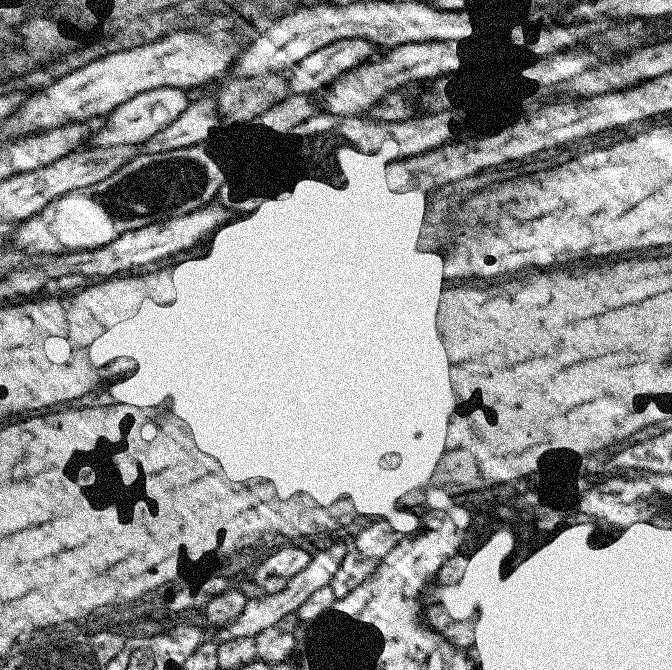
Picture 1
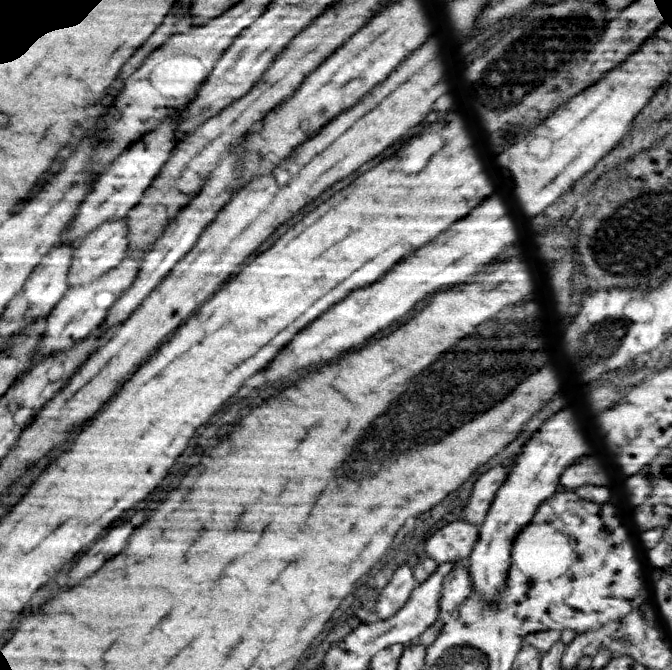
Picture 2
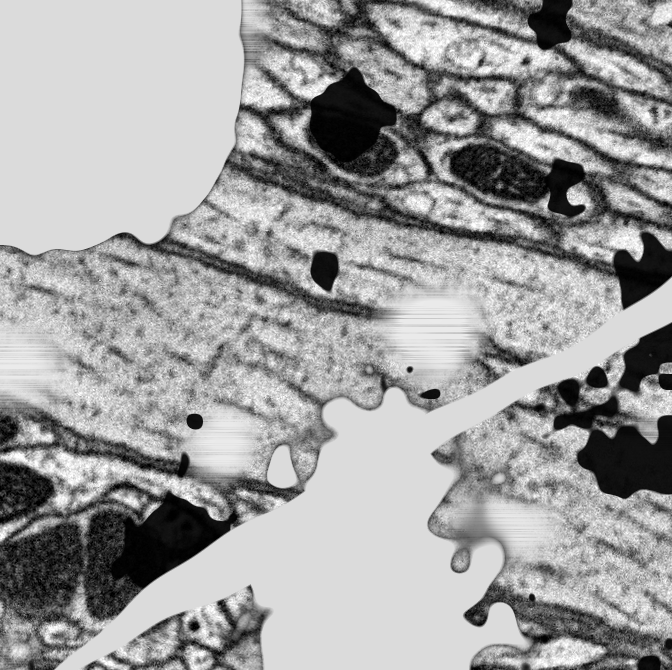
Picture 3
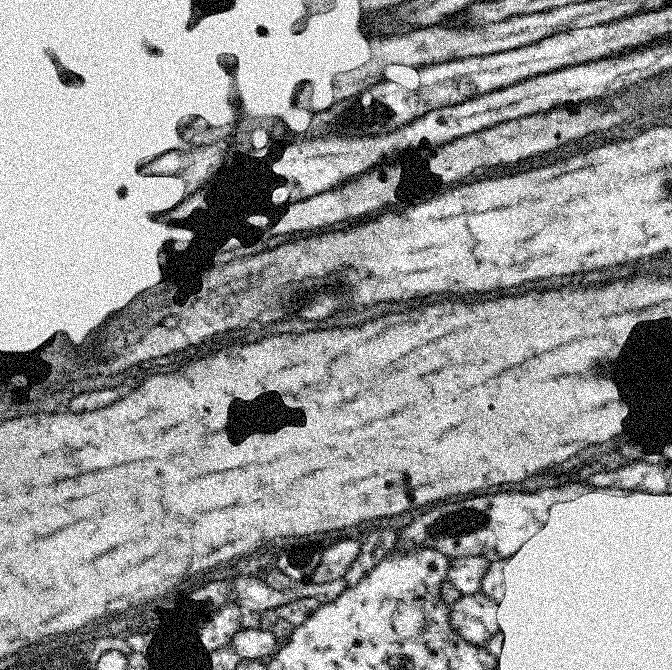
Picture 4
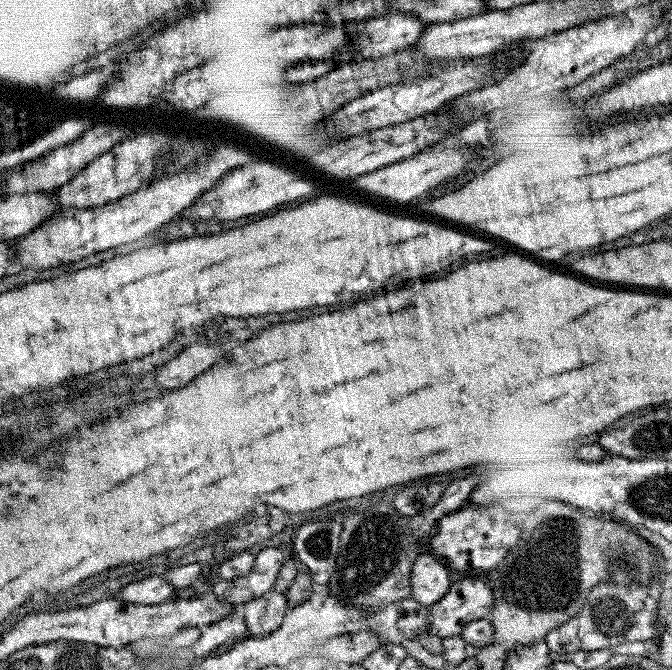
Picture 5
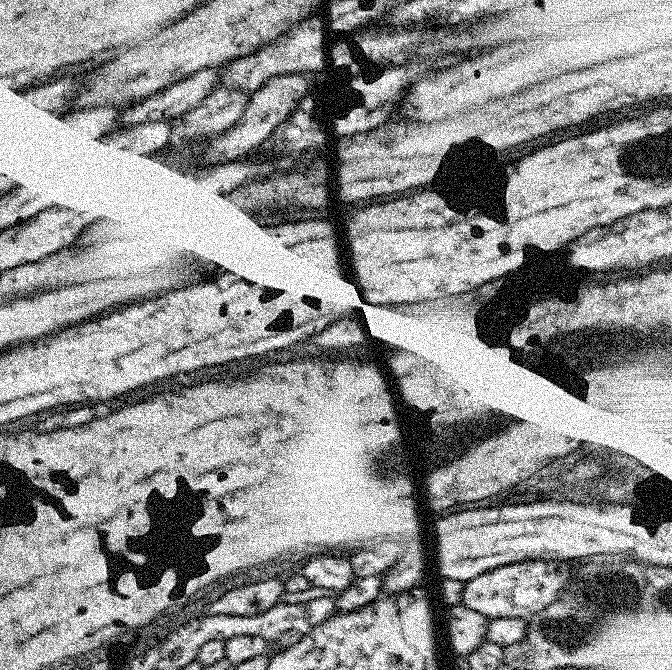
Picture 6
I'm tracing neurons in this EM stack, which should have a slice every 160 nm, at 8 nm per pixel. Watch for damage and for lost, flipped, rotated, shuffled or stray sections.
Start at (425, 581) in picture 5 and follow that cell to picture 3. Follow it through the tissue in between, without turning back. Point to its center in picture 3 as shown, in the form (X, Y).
(244, 604)

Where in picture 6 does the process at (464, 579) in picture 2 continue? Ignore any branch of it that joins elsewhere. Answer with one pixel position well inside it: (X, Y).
(365, 589)

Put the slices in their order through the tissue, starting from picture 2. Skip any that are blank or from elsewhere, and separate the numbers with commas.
2, 6, 4, 1, 3, 5

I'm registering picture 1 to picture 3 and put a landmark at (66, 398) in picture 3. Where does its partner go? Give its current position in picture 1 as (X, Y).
(592, 420)

